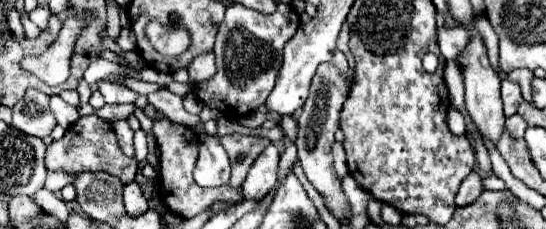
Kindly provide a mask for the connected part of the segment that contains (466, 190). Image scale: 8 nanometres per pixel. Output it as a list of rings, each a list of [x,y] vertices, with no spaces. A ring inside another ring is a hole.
[[[472,171],[462,183],[460,183],[460,189],[458,189],[458,197],[456,197],[456,205],[458,207],[464,207],[468,203],[472,203],[474,199],[478,199],[482,195],[484,187],[482,187],[482,177]]]

